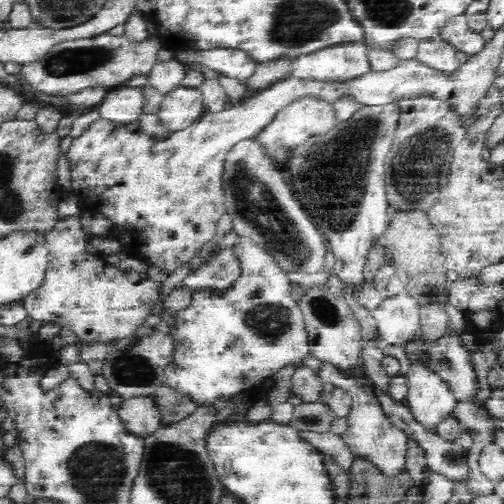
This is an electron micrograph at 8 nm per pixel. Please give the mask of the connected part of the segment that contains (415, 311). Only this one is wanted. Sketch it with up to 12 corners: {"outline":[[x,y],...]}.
{"outline":[[407,290],[371,316],[383,344],[421,333],[420,303]]}

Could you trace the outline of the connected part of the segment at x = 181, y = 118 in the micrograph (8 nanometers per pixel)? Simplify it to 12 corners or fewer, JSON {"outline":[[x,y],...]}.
{"outline":[[198,89],[163,94],[155,114],[166,130],[191,126],[204,113]]}

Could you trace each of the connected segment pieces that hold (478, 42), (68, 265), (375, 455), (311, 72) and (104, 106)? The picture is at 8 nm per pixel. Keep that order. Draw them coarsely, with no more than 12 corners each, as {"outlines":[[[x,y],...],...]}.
{"outlines":[[[465,14],[446,22],[439,36],[468,57],[486,46]],[[79,216],[44,232],[25,313],[79,339],[133,335],[155,284],[85,251]],[[331,364],[321,382],[350,393],[341,435],[382,476],[406,472],[408,433],[392,424],[369,382]],[[363,40],[318,48],[293,75],[344,82],[370,72]],[[120,86],[102,98],[104,121],[126,125],[143,114],[140,88]]]}

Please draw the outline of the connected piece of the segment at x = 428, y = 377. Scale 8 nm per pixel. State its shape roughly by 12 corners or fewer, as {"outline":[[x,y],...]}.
{"outline":[[411,366],[405,397],[414,420],[436,435],[457,401],[445,382]]}

